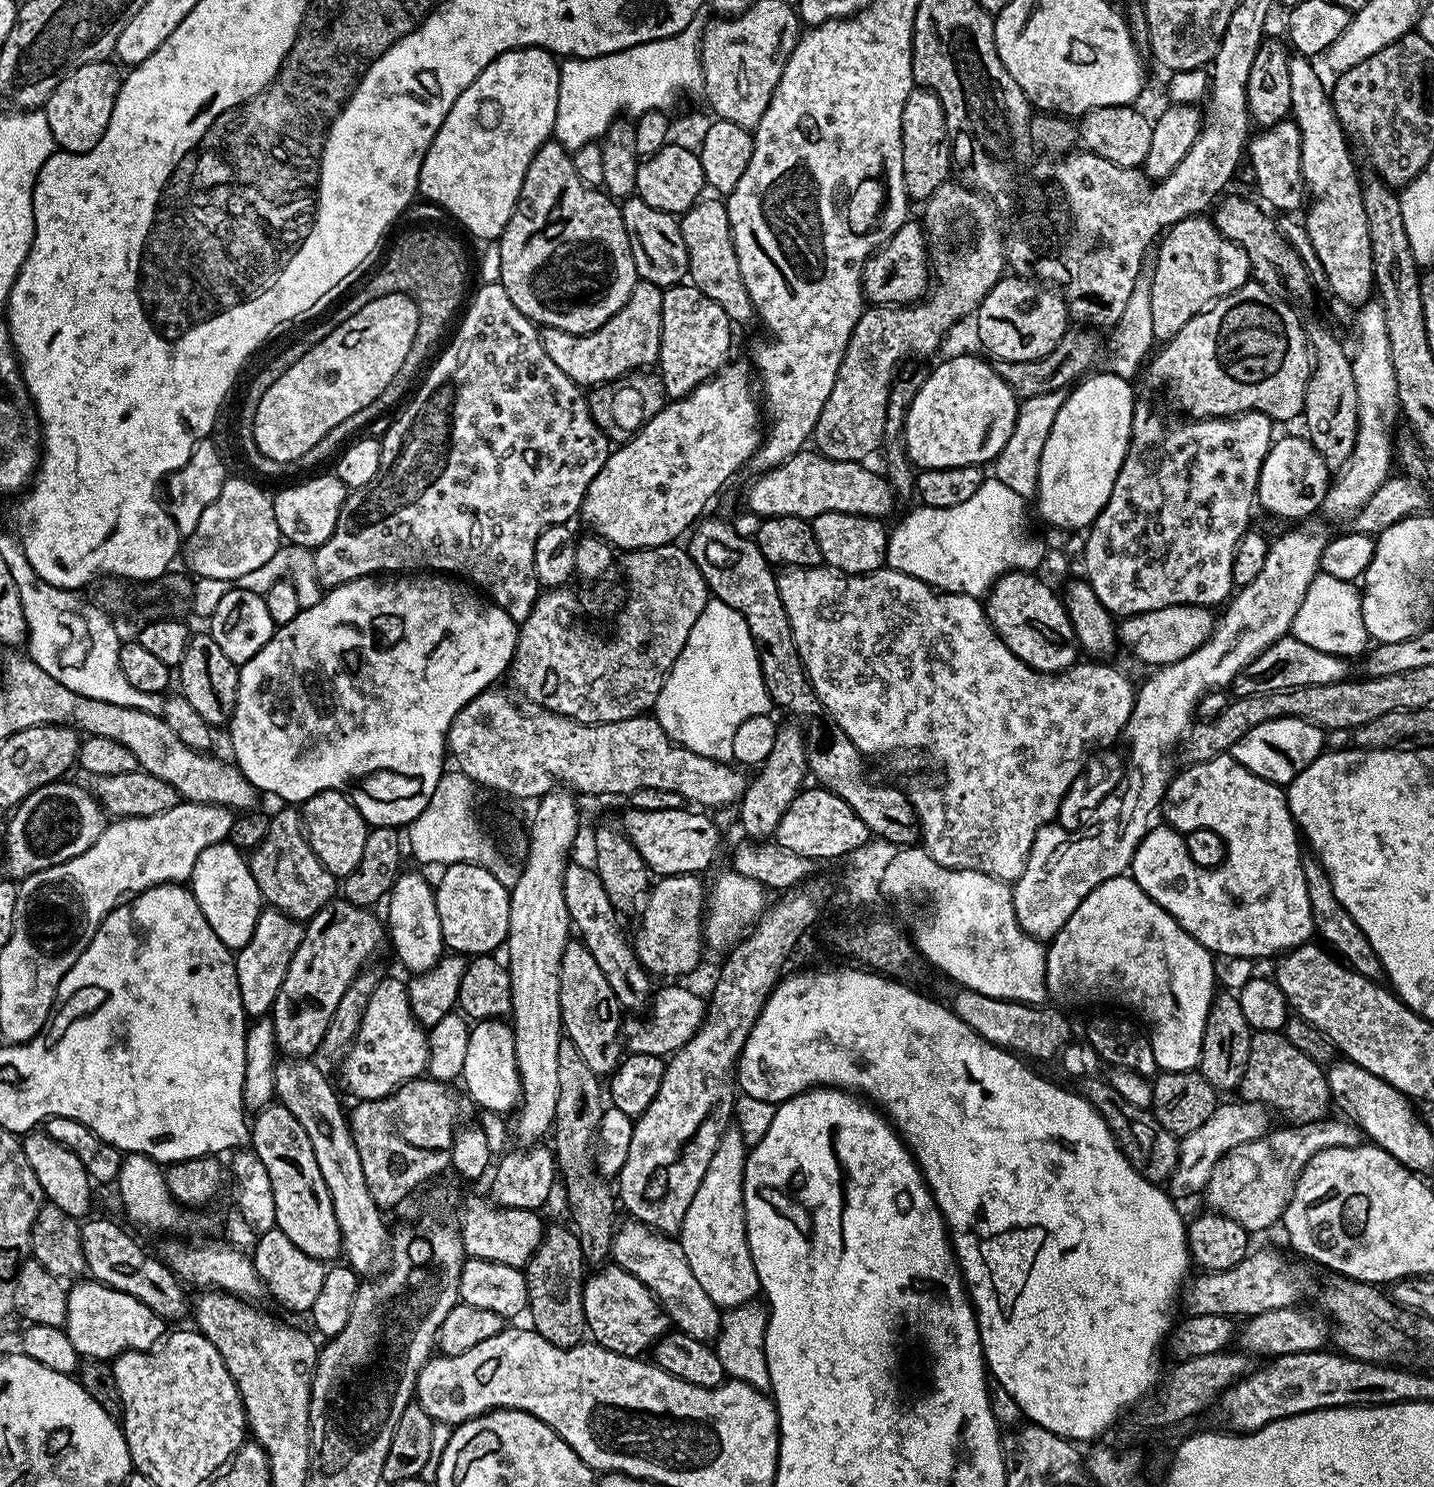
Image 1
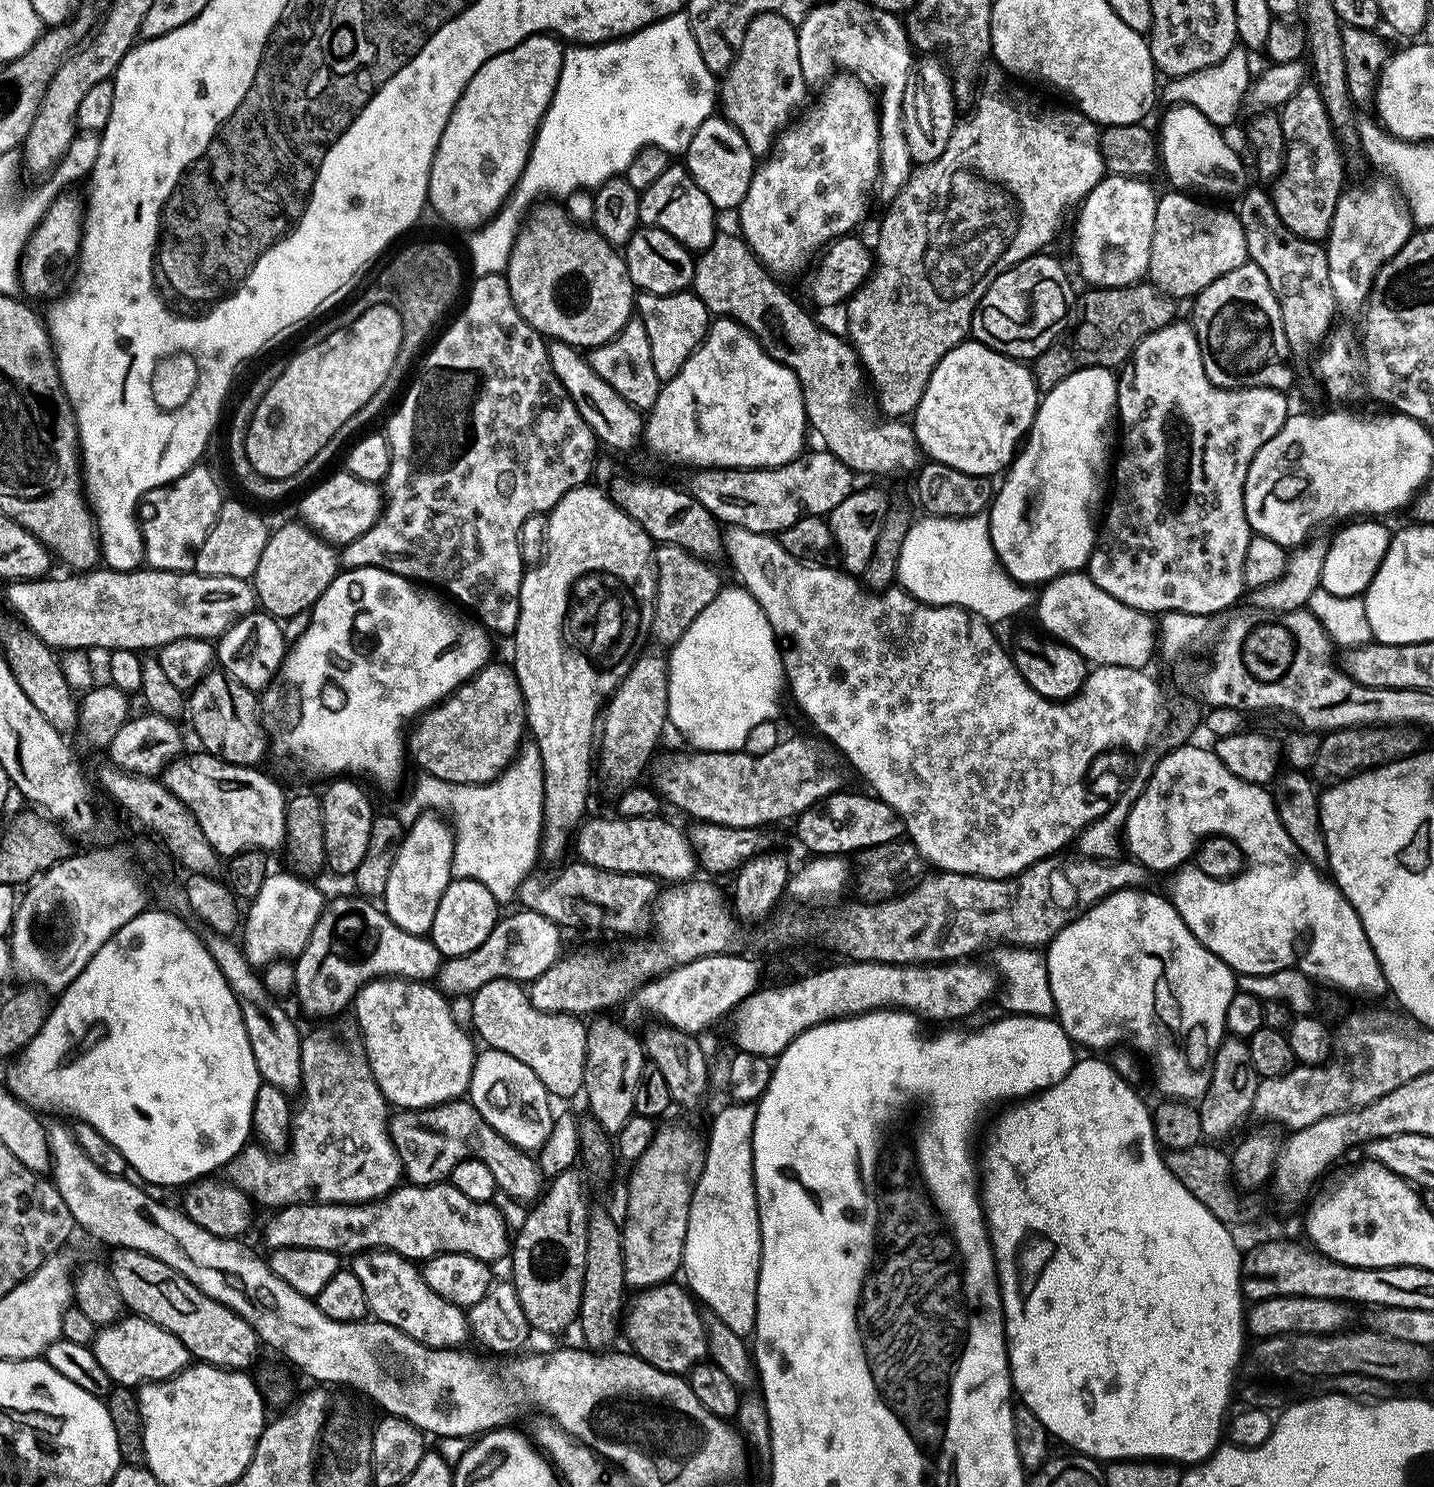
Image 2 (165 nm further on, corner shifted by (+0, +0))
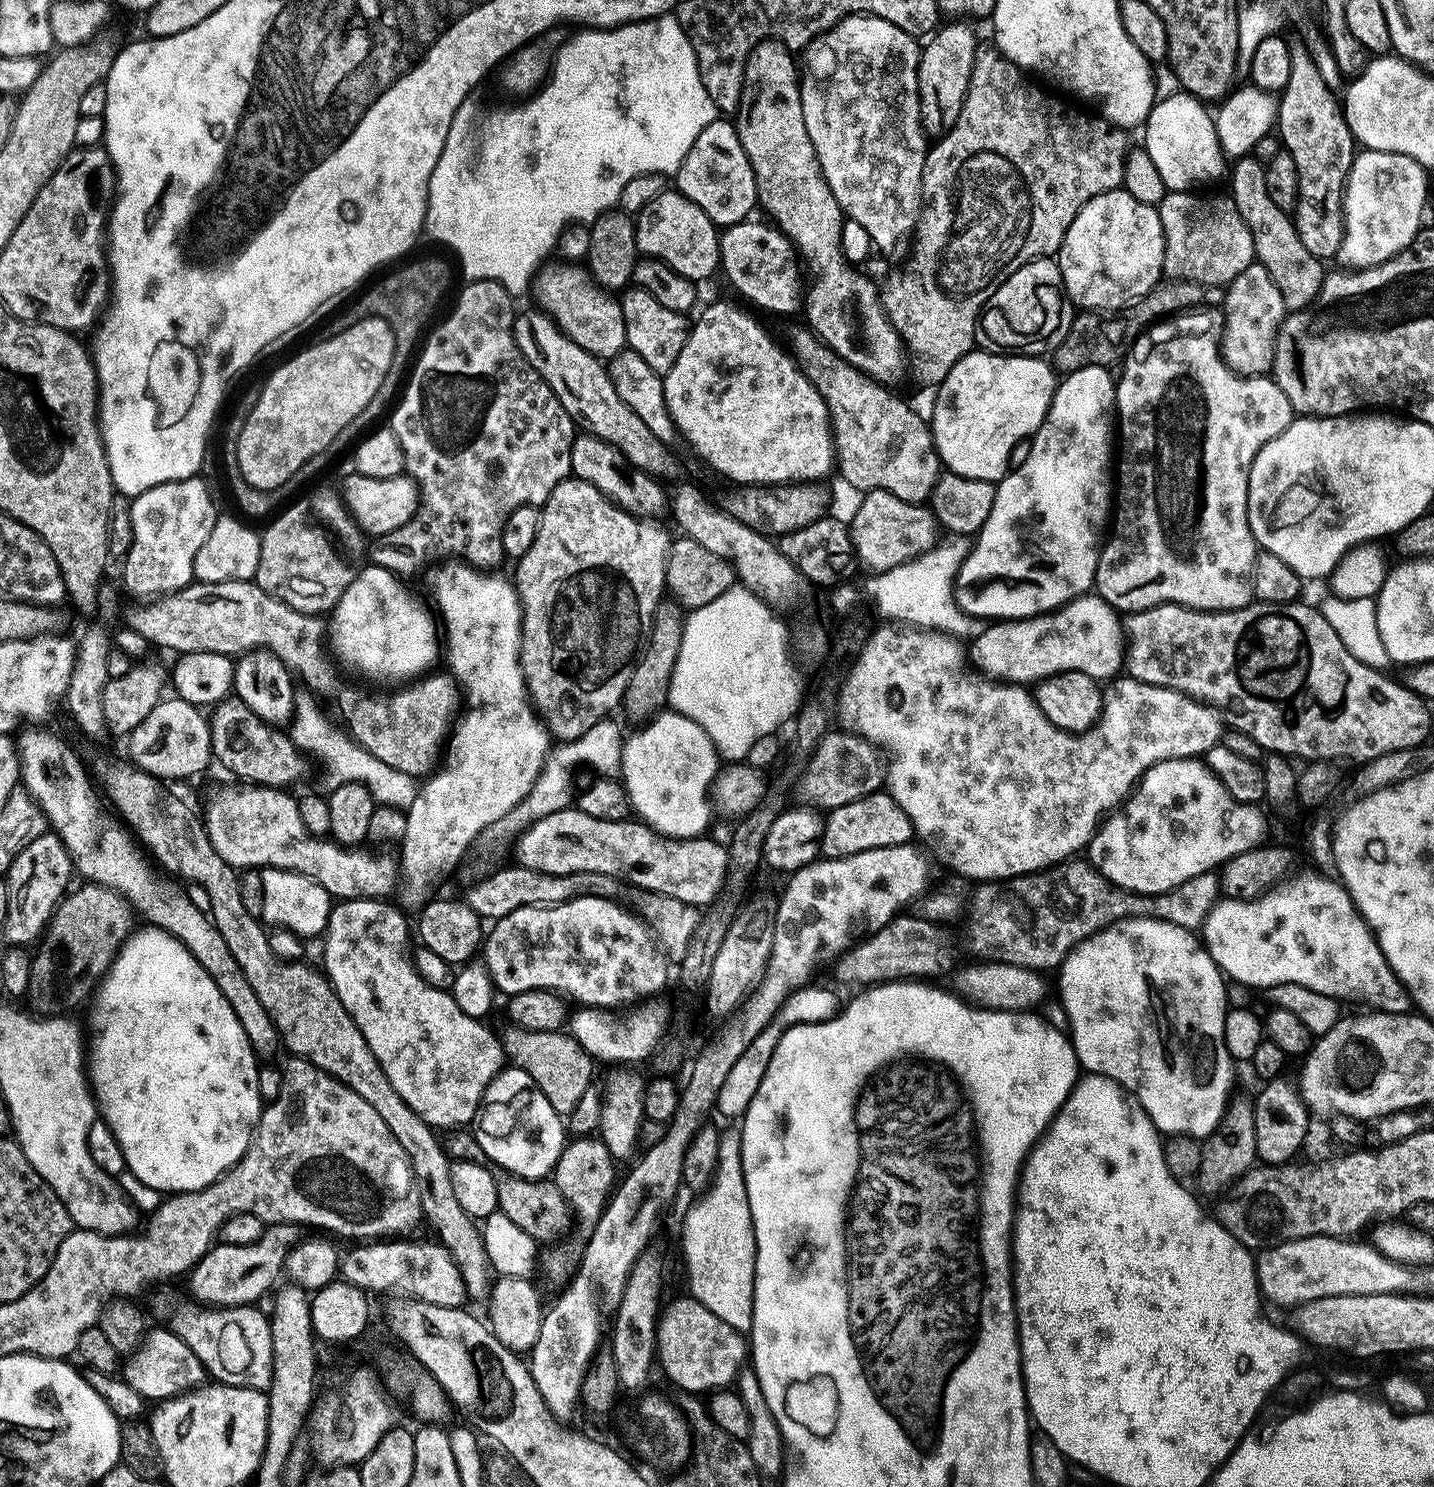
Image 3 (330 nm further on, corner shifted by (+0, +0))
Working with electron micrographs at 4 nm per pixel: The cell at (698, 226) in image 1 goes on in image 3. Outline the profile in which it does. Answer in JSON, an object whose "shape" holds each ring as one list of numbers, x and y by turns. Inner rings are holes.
{"shape":[[801,326,792,340,792,352,801,372,815,386,828,408,834,460,845,482,857,488,860,494,886,490,894,494,894,498,924,504,942,475,929,421,925,417,923,420,906,401,899,400,867,371,850,366,834,354,834,350,827,348,807,327]]}

